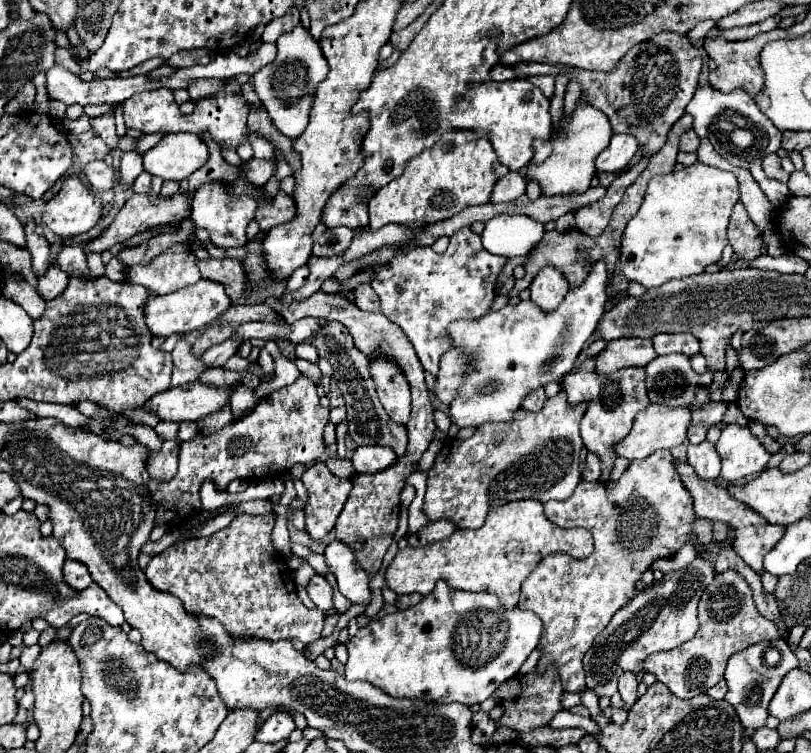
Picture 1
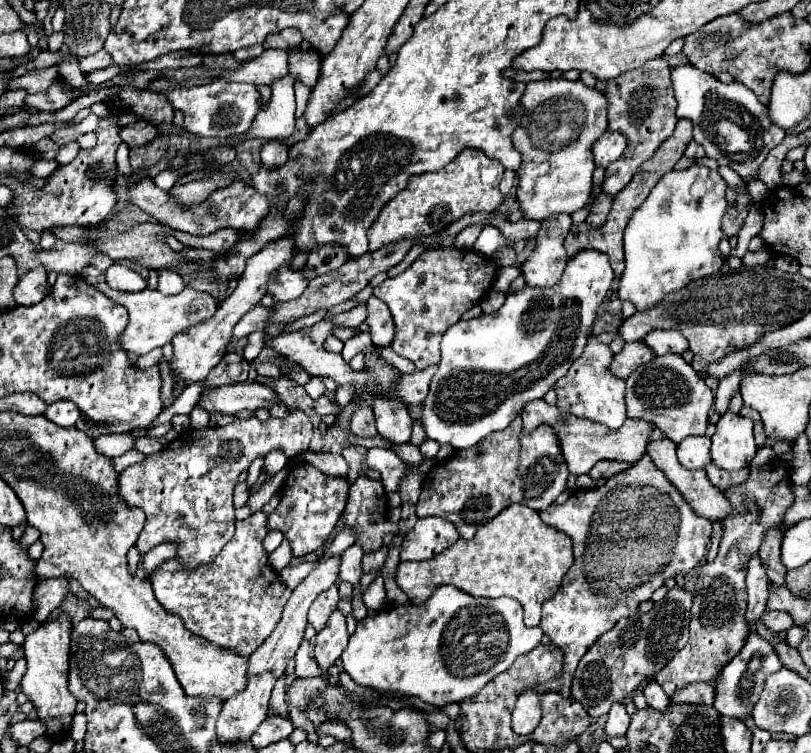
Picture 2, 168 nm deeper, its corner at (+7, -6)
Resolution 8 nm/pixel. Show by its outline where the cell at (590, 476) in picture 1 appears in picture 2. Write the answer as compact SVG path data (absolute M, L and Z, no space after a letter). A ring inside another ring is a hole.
M601 460L601 462L597 462L597 464L589 470L589 476L591 476L593 480L599 480L599 478L609 478L609 476L613 476L613 474L617 474L617 472L621 472L621 470L625 470L625 468L629 468L629 466L631 466L629 462Z

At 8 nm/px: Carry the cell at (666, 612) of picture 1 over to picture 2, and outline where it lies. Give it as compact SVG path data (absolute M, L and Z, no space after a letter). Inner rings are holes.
M673 588L667 592L665 600L653 606L653 610L617 622L617 626L603 634L581 658L573 676L571 696L581 702L593 718L607 714L613 702L627 702L645 680L651 680L687 644L689 610L691 592Z

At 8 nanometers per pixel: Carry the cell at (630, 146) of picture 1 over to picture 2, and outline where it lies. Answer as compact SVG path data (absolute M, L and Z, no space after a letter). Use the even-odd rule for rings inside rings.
M605 130L597 142L593 144L593 156L595 156L595 164L607 168L611 162L619 160L623 156L627 148L627 138L619 132L613 130Z

